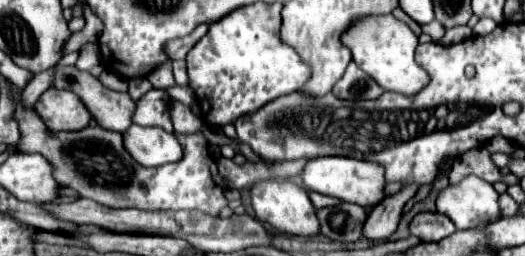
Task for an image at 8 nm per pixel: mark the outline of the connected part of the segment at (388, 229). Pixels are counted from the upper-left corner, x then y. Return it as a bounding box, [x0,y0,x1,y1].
[362,184,418,240]

